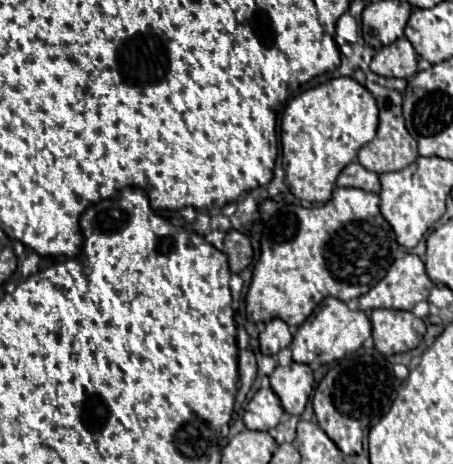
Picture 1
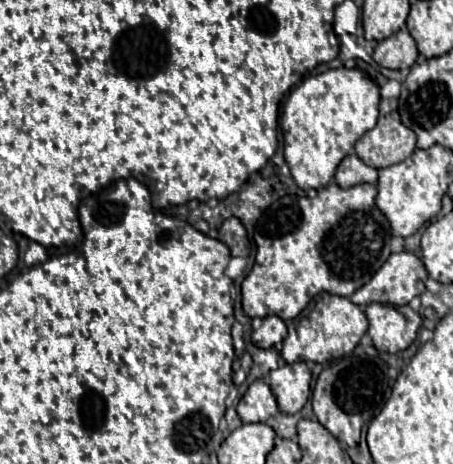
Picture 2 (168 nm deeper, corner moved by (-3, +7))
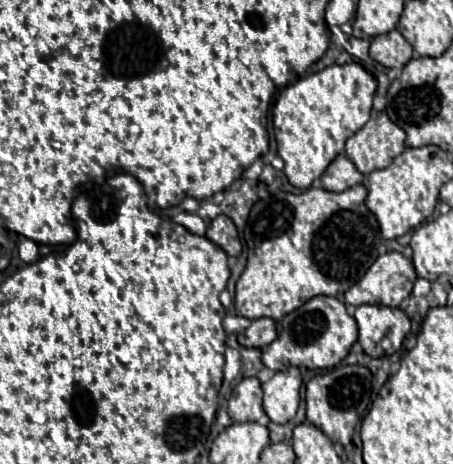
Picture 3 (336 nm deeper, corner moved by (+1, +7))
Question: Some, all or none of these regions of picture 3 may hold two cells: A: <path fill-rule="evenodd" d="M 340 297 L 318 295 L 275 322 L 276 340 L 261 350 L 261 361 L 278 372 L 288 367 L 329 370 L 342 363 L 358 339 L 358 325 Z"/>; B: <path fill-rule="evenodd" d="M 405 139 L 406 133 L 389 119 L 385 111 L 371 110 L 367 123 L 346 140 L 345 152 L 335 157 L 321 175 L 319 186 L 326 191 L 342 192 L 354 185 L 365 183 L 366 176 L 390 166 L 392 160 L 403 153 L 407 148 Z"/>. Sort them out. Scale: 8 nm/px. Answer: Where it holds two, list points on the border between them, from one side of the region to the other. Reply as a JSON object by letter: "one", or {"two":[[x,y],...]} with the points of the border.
{"A":"one","B":{"two":[[343,153],[353,165],[365,177]]}}

